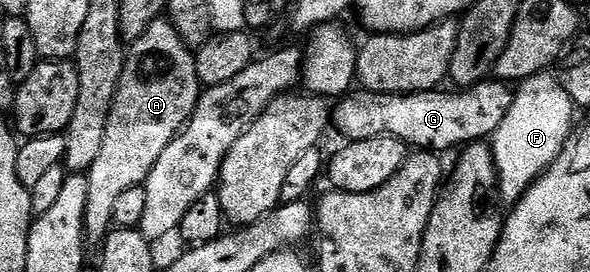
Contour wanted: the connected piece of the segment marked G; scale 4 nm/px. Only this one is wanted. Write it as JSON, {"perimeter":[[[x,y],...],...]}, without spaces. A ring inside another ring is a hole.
{"perimeter":[[[497,77],[483,79],[481,83],[477,83],[475,87],[469,89],[449,89],[450,91],[442,92],[442,89],[435,89],[433,91],[417,91],[411,95],[379,95],[377,91],[367,91],[365,89],[359,90],[359,95],[355,93],[347,94],[345,97],[339,98],[332,107],[332,127],[343,135],[343,140],[355,143],[356,141],[368,141],[372,137],[392,137],[398,139],[400,142],[405,143],[407,148],[417,149],[419,151],[433,151],[435,153],[443,153],[442,151],[450,151],[461,149],[467,143],[480,143],[489,140],[496,133],[496,129],[500,129],[500,121],[504,121],[504,117],[508,117],[508,109],[512,109],[514,104],[515,88],[509,82],[503,81]]]}

